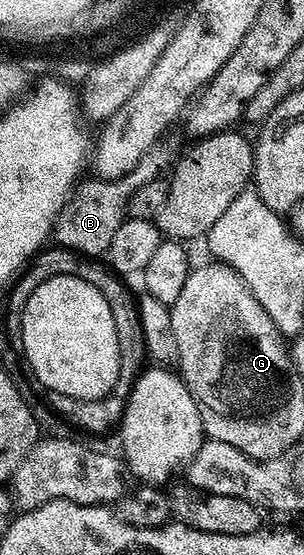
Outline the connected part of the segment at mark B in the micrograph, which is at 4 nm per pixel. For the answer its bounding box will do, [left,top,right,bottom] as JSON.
[55,139,178,259]

